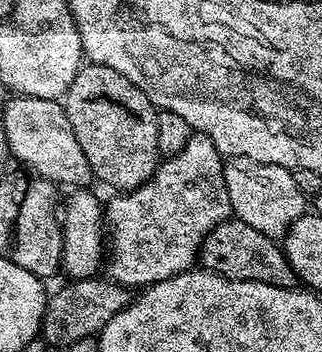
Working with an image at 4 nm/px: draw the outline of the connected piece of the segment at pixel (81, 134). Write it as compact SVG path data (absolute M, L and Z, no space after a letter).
M93 62L81 65L62 103L79 147L86 152L95 181L127 192L146 184L162 161L158 152L158 107L122 72Z

